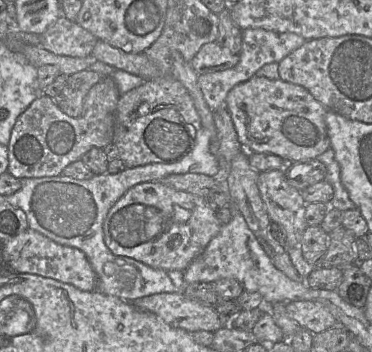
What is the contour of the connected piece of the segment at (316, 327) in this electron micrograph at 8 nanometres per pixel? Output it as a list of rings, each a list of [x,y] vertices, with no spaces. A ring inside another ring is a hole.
[[[299,300],[286,303],[288,316],[314,336],[337,325],[336,319],[322,304]]]

